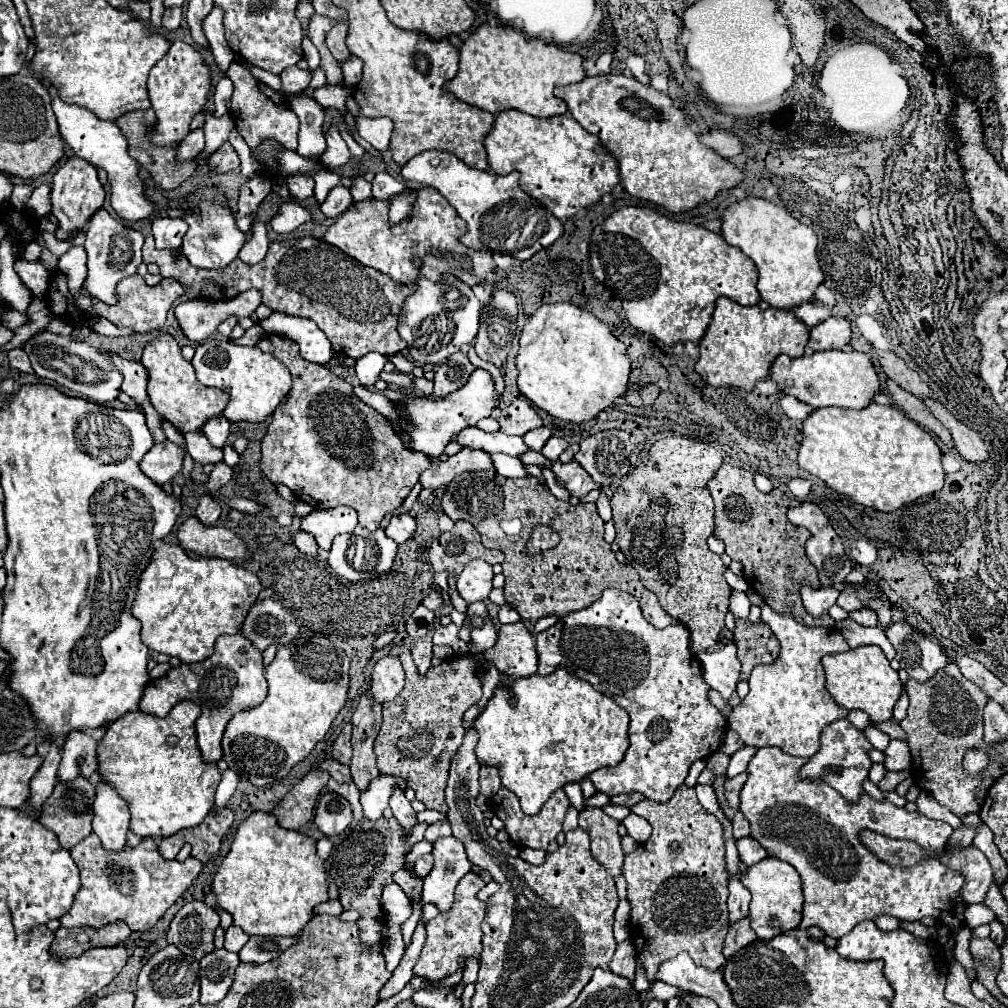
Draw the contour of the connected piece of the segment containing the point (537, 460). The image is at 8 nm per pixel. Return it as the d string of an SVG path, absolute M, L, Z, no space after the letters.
M525 452L523 456L521 456L521 460L525 462L525 464L535 464L535 466L547 466L547 468L551 468L551 462L543 456L543 454L539 454L539 452Z

